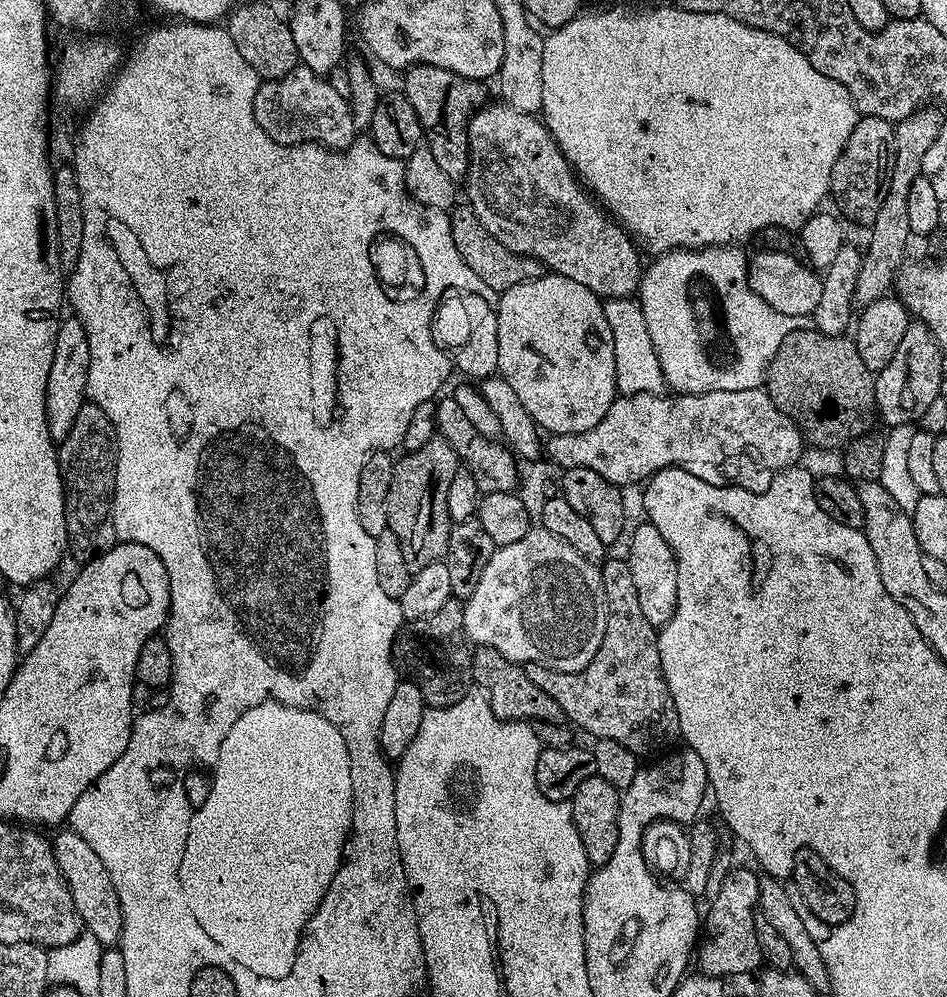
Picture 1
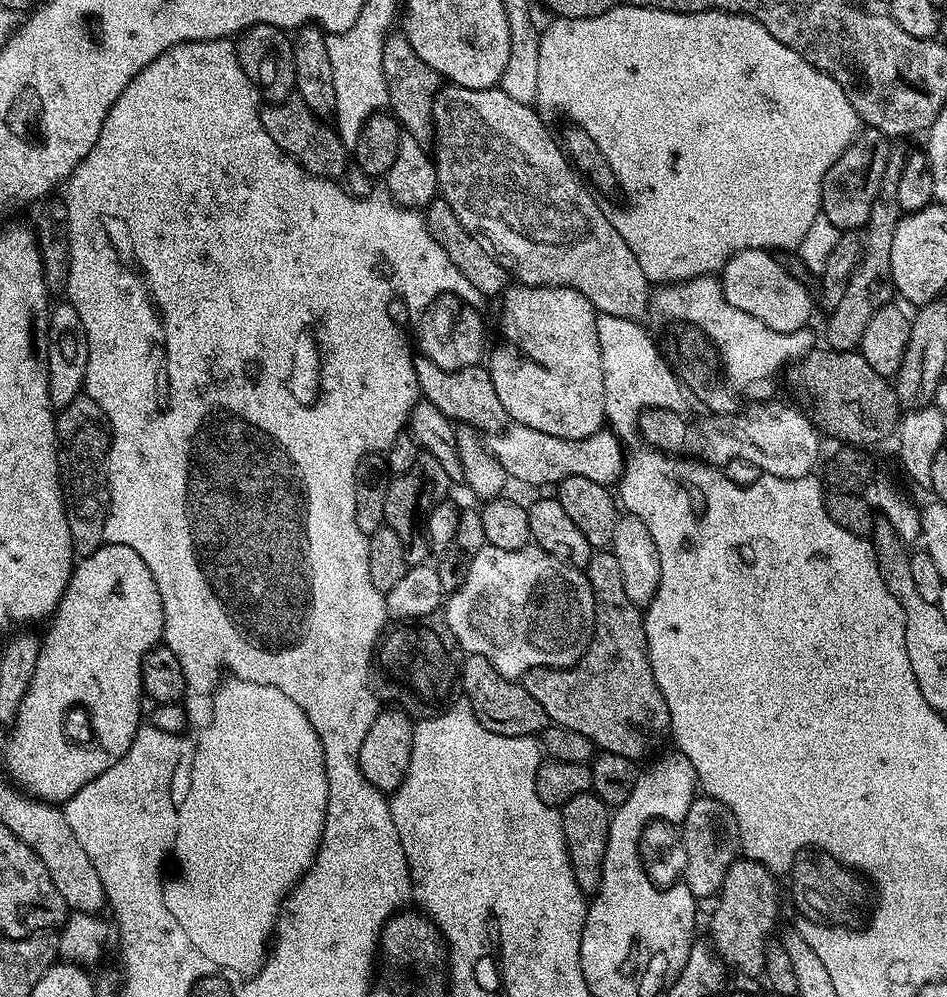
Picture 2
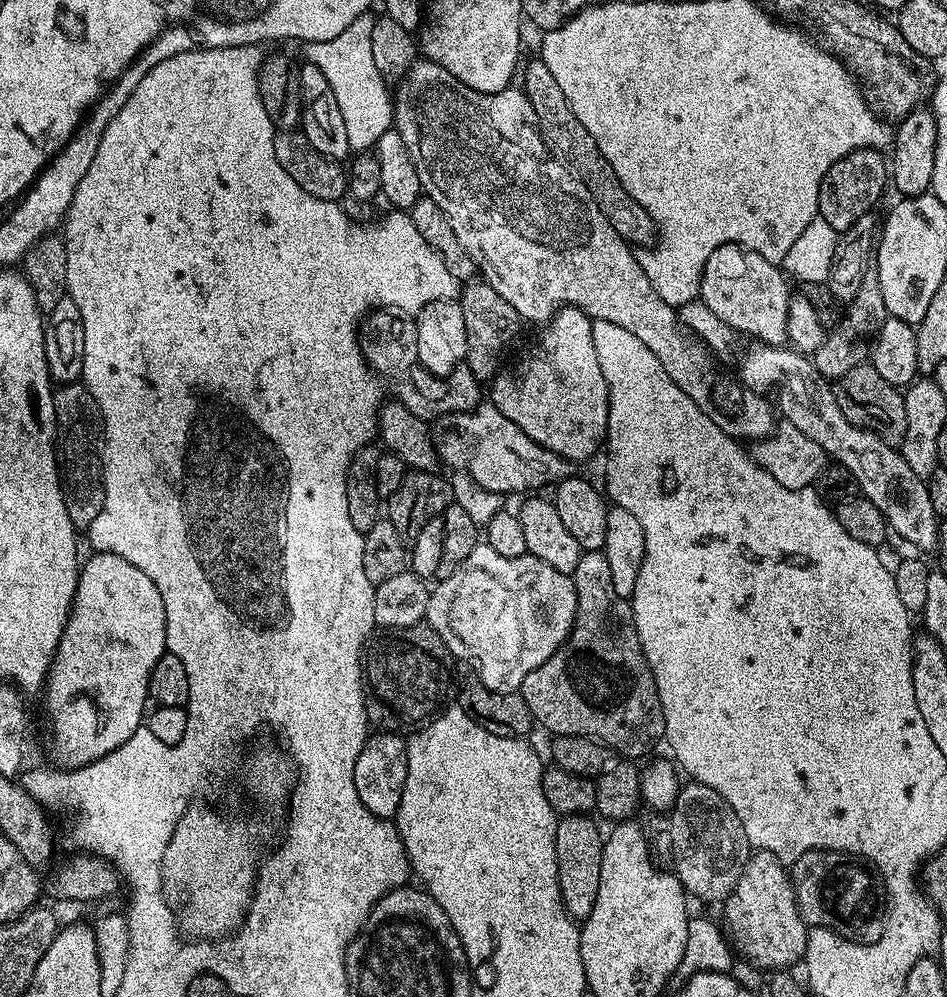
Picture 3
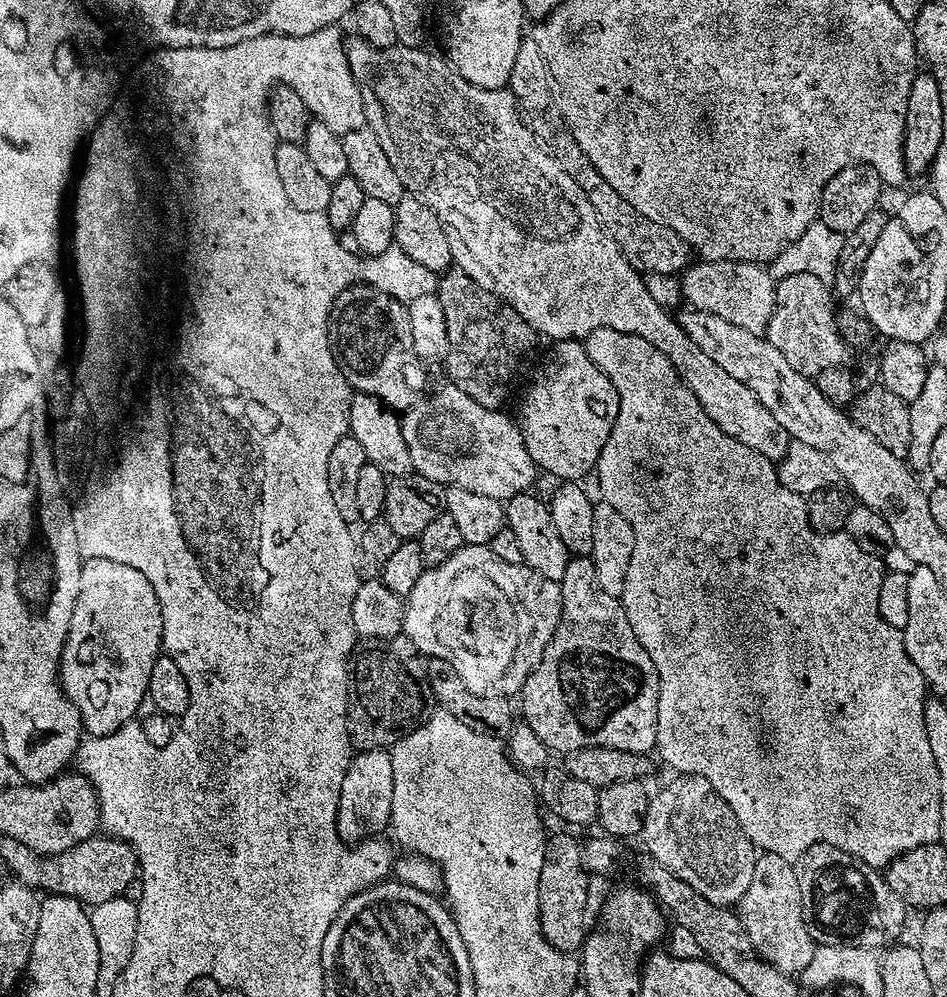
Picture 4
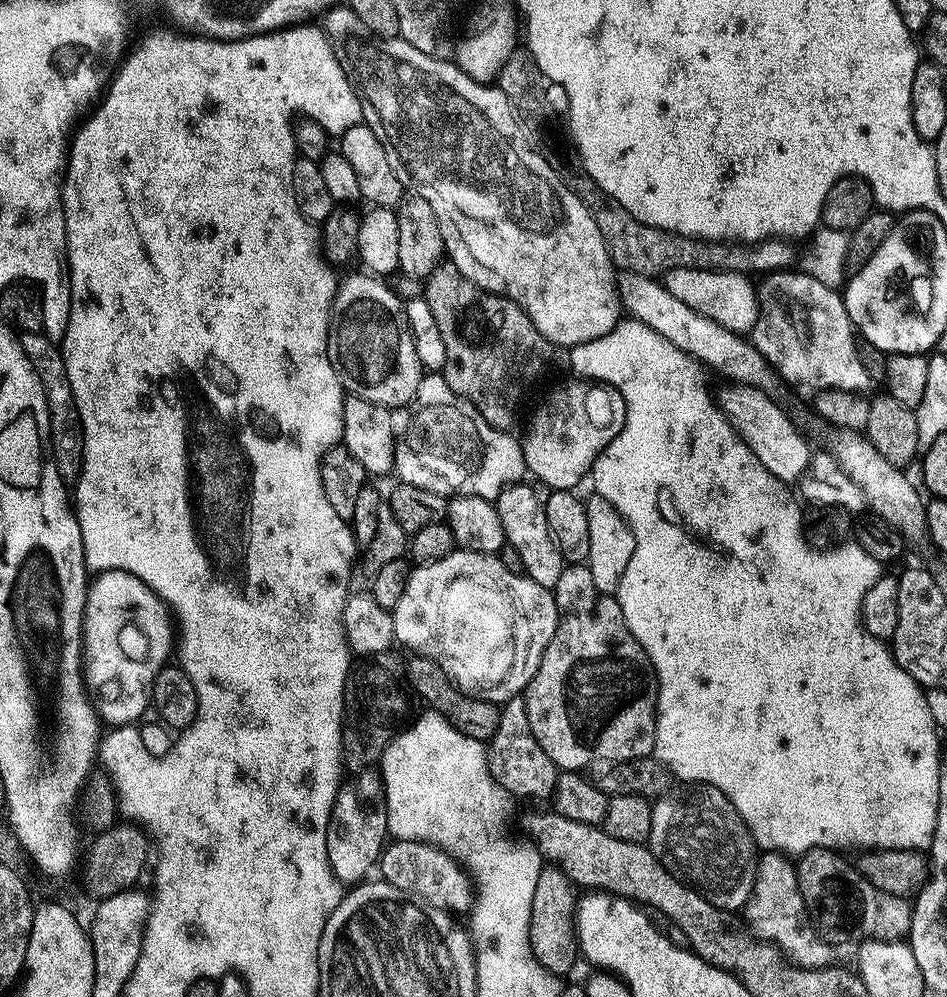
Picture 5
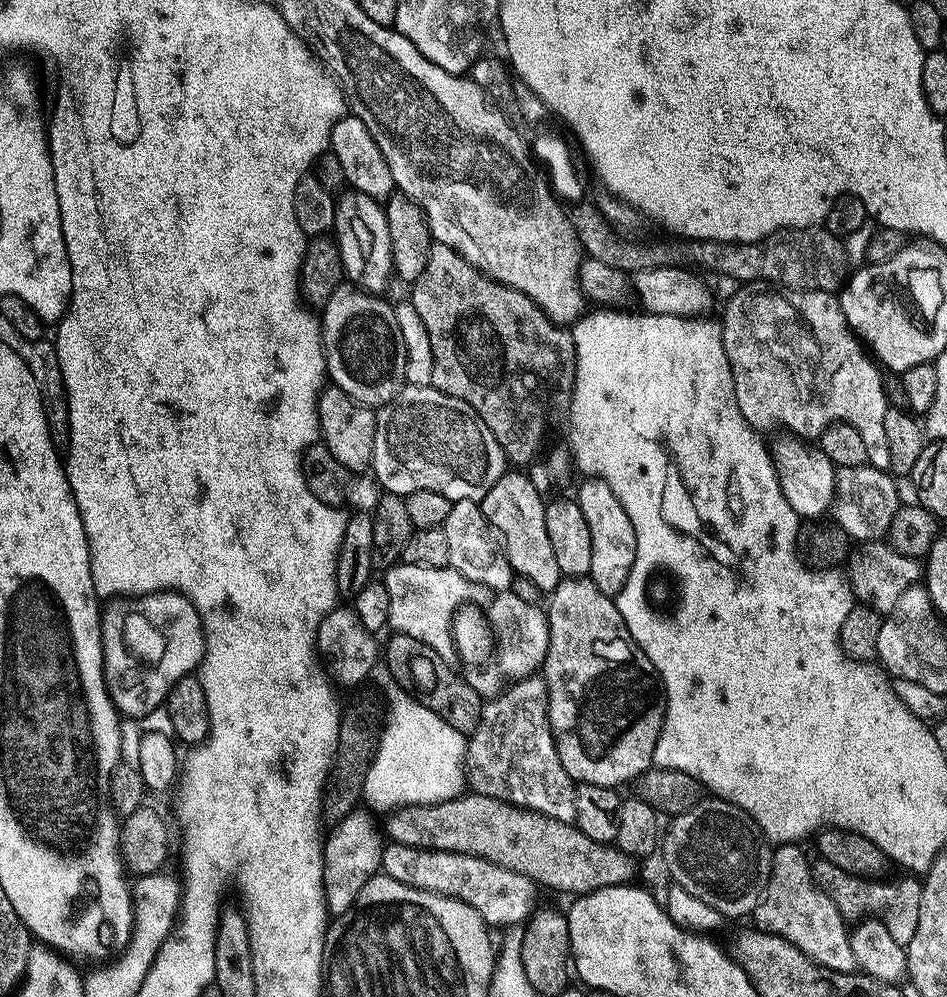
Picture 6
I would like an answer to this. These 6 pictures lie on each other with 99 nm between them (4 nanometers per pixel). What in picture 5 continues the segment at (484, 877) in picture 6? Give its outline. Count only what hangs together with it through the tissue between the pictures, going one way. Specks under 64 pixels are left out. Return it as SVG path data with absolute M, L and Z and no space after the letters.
M396 846L385 847L378 861L383 883L411 894L415 899L443 908L449 913L467 913L474 903L474 884L455 856L449 856L442 848L435 846Z

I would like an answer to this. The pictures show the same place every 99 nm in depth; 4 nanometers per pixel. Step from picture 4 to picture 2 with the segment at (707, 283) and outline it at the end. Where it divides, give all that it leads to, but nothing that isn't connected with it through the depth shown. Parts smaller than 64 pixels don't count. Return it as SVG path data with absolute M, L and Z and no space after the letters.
M747 248L734 253L724 263L718 276L726 302L758 318L758 322L770 326L770 330L793 332L799 328L809 327L812 296L808 293L807 286L798 277L791 276L772 256L775 255L763 248Z

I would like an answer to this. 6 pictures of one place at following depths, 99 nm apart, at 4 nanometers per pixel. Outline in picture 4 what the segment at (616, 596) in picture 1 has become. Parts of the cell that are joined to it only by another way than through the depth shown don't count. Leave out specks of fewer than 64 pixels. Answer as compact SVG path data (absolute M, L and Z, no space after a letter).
M572 556L566 574L562 574L558 583L562 594L560 625L538 666L520 687L518 712L523 723L538 734L545 748L557 754L590 746L651 753L658 738L660 679L650 654L646 654L642 642L638 642L638 634L634 634L634 626L630 626L630 618L626 618L623 604L598 586L598 574L591 556Z

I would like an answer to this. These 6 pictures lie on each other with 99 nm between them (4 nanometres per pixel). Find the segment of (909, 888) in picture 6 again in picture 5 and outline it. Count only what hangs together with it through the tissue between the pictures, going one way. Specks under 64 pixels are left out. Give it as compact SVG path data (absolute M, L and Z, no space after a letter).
M811 848L795 861L802 898L808 904L809 913L814 917L820 935L836 946L846 943L847 940L859 942L869 938L903 941L912 925L912 904L905 897L878 890L873 884L866 882L866 878L862 878L862 874L849 861L847 864L840 856L843 855L831 848Z

